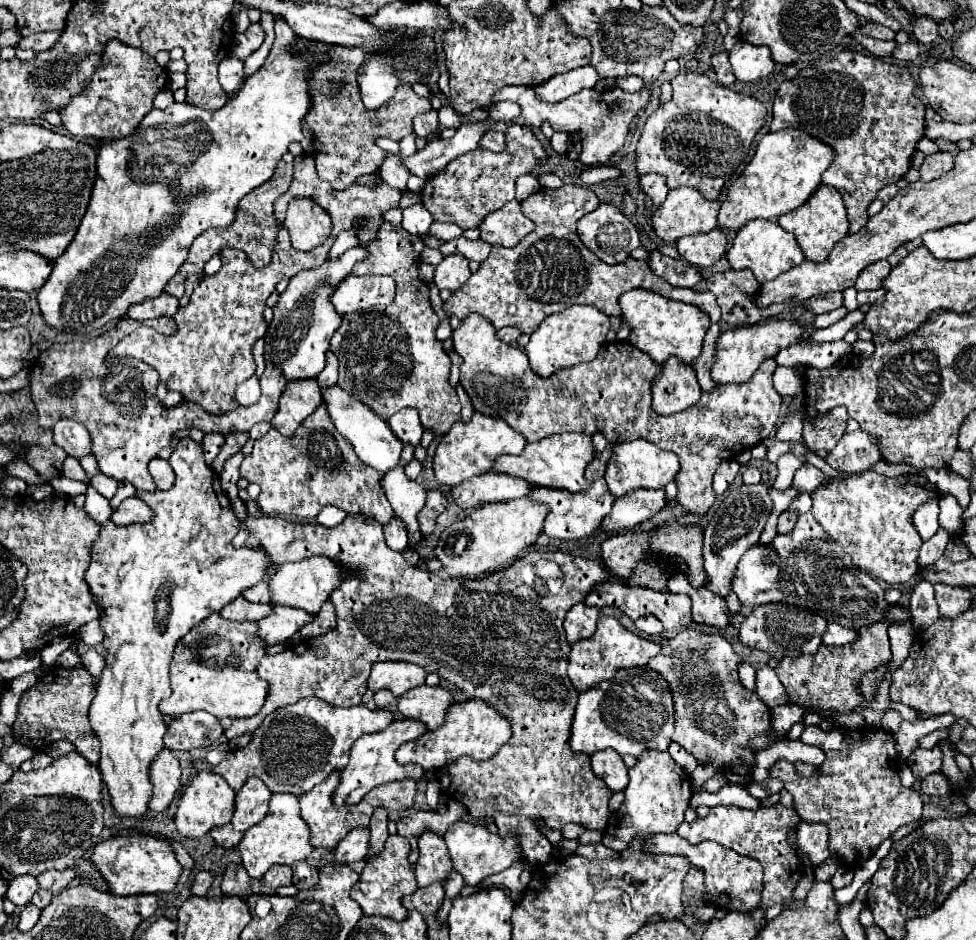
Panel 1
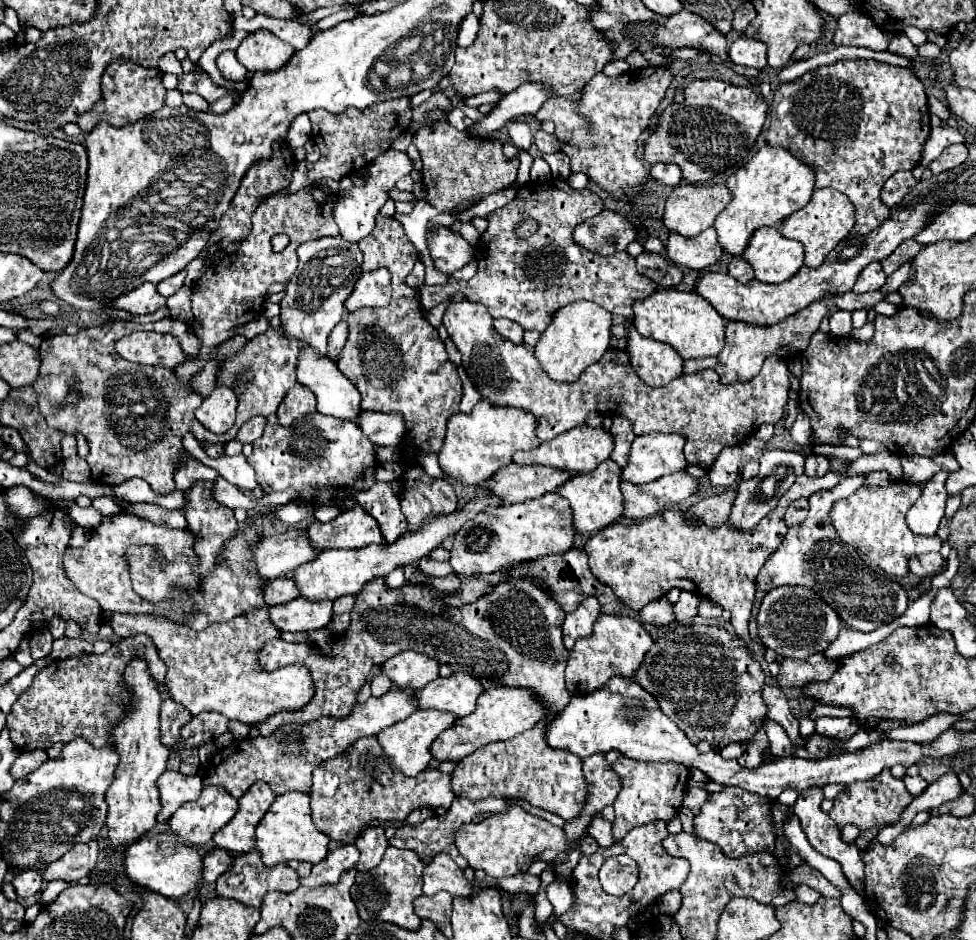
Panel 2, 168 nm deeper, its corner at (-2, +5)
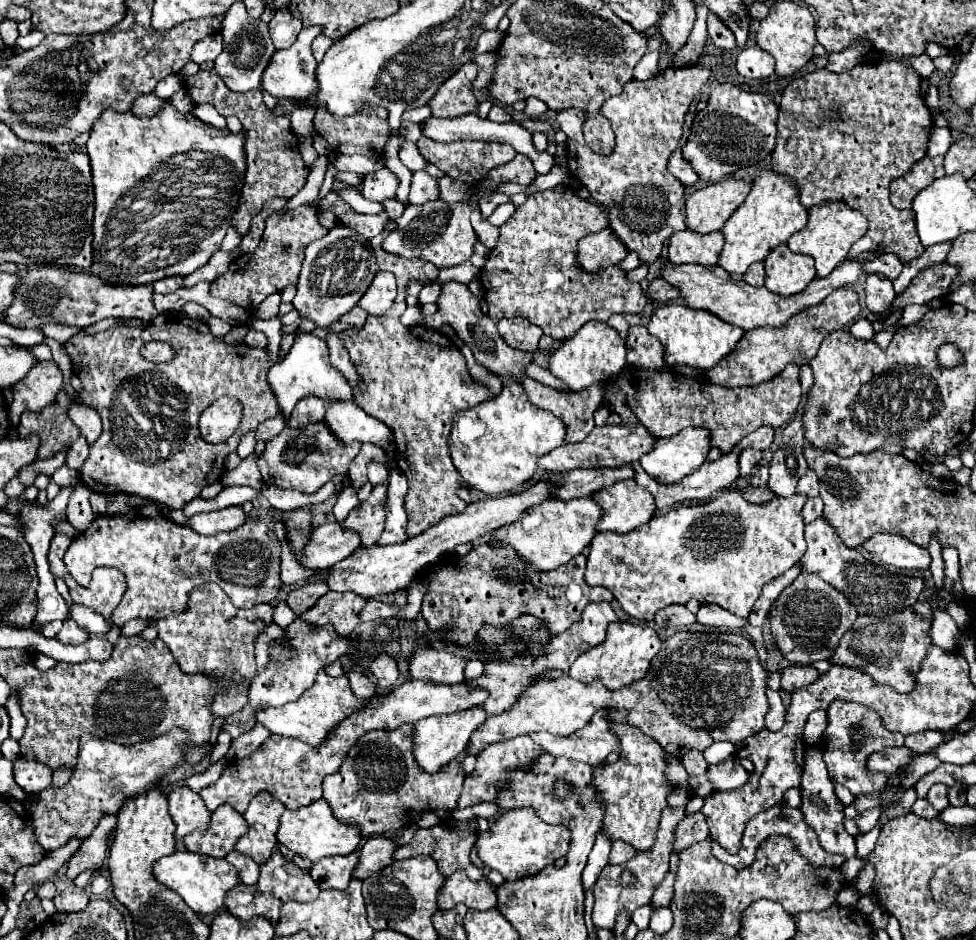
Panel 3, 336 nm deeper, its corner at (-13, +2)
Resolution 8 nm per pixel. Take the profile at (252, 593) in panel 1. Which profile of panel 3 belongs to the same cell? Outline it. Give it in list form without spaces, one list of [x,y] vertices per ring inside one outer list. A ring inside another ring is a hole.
[[[315,582],[315,584],[307,584],[307,586],[301,586],[301,588],[295,588],[287,594],[287,606],[295,612],[295,614],[301,614],[305,612],[305,608],[311,608],[325,592],[329,592],[327,584],[325,582]]]

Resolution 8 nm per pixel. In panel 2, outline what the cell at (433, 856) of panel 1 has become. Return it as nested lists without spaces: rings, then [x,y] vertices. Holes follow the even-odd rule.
[[[440,853],[424,869],[424,895],[432,897],[438,891],[448,891],[452,897],[470,897],[472,883],[464,877],[464,871],[452,861],[450,855]]]

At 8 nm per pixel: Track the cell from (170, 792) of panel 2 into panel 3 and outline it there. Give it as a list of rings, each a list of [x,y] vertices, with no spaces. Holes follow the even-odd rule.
[[[175,786],[169,794],[169,812],[175,822],[175,838],[183,838],[187,832],[205,830],[211,818],[205,802],[189,786]]]

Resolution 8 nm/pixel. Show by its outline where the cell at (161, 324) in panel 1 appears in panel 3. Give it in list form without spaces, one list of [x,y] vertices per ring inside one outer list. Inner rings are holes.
[[[165,312],[151,320],[145,328],[129,328],[129,326],[113,326],[99,334],[75,334],[71,340],[65,342],[65,350],[71,358],[73,370],[79,376],[83,388],[77,392],[77,396],[71,396],[61,388],[61,392],[55,398],[55,404],[69,412],[69,408],[75,402],[81,402],[85,406],[91,406],[99,412],[103,420],[103,434],[95,442],[89,458],[85,460],[83,468],[79,470],[79,478],[83,484],[87,484],[91,490],[105,492],[105,494],[137,494],[145,498],[159,500],[171,508],[183,508],[185,502],[199,496],[199,492],[221,478],[225,472],[225,458],[233,450],[237,450],[237,444],[247,430],[255,430],[263,420],[269,416],[283,414],[279,408],[277,396],[273,394],[271,384],[267,382],[267,372],[271,368],[269,350],[267,348],[251,348],[247,344],[239,346],[227,346],[221,338],[213,338],[209,332],[209,326],[201,320],[193,320],[185,316],[183,312]],[[149,340],[165,340],[171,342],[173,348],[177,348],[175,360],[155,366],[147,364],[143,366],[143,358],[139,356],[141,344]],[[221,396],[233,396],[243,404],[243,426],[233,434],[229,442],[211,444],[205,442],[199,434],[197,420],[199,414],[209,406],[209,402],[221,398]]]

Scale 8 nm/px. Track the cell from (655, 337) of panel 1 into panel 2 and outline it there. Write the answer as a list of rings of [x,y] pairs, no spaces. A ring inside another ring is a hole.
[[[658,289],[644,301],[634,303],[634,327],[640,335],[672,345],[682,359],[716,357],[724,347],[726,321],[718,311],[696,293],[682,293],[676,289]]]

